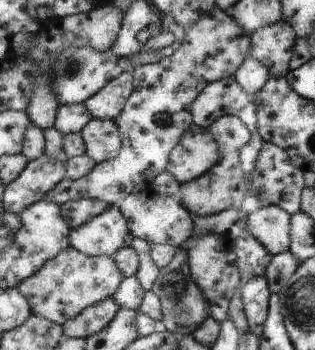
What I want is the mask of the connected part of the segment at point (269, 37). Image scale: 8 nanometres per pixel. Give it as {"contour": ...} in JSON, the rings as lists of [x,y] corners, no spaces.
{"contour":[[[282,20],[259,28],[250,36],[251,55],[268,67],[270,74],[285,74],[295,55],[296,34],[288,22]]]}

